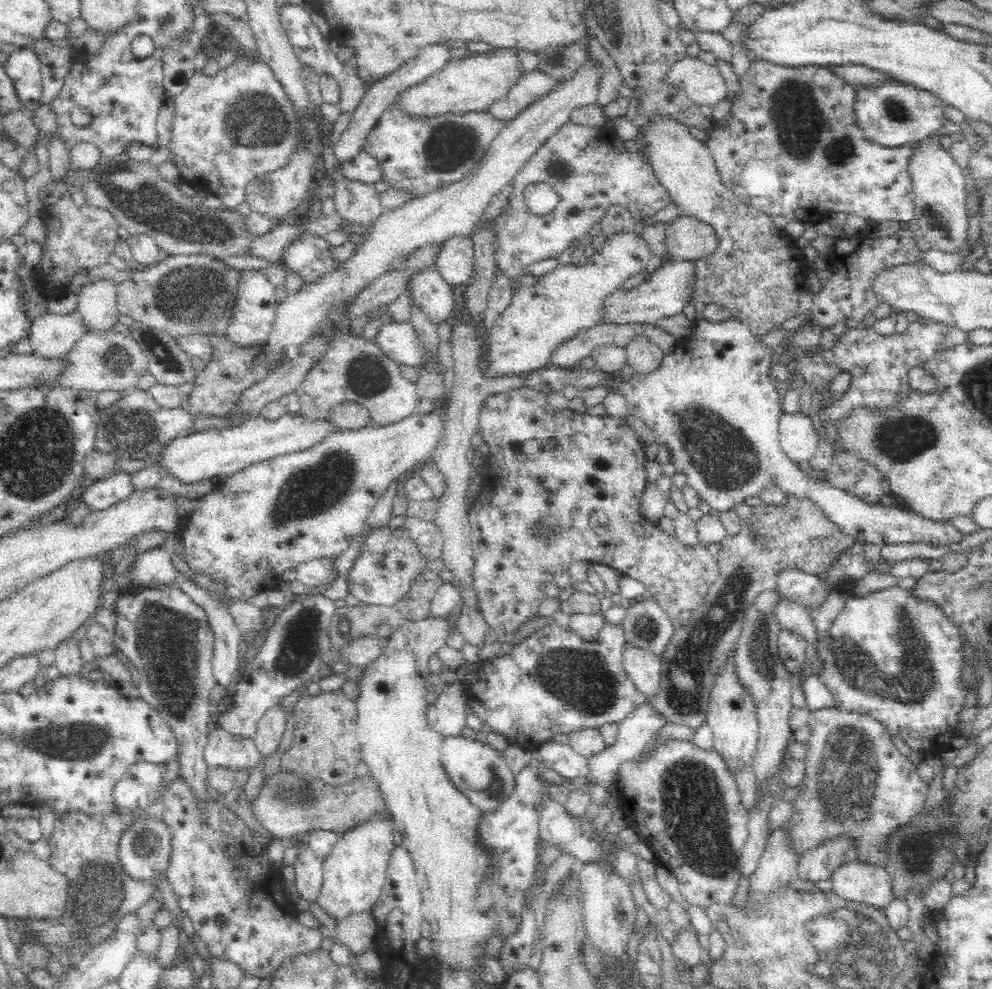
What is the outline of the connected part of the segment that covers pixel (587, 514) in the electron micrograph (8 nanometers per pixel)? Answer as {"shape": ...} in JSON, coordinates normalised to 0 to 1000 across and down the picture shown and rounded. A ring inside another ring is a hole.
{"shape":[[[520,391],[507,395],[498,395],[490,399],[485,406],[482,416],[482,427],[480,437],[484,439],[486,445],[494,453],[489,468],[487,480],[487,491],[484,499],[477,506],[473,516],[473,530],[475,531],[475,544],[478,549],[478,592],[482,599],[482,604],[486,613],[486,620],[493,633],[504,635],[510,631],[510,645],[514,643],[516,635],[524,628],[527,628],[534,620],[539,620],[550,603],[544,598],[543,594],[546,588],[555,588],[556,579],[570,576],[574,568],[590,566],[603,567],[613,570],[620,574],[621,577],[629,581],[637,582],[650,590],[652,601],[660,604],[675,624],[679,635],[689,635],[700,623],[700,619],[710,611],[714,604],[715,598],[725,581],[725,572],[723,564],[725,561],[724,551],[710,551],[706,549],[700,554],[690,554],[683,550],[680,542],[670,540],[660,529],[655,529],[649,525],[644,518],[644,512],[647,502],[651,497],[651,473],[652,461],[649,458],[649,447],[644,444],[641,435],[635,431],[632,420],[610,419],[609,421],[598,421],[593,418],[585,418],[571,413],[569,410],[564,415],[558,415],[552,410],[547,397],[538,393]],[[552,443],[563,443],[560,449],[552,449]]]}

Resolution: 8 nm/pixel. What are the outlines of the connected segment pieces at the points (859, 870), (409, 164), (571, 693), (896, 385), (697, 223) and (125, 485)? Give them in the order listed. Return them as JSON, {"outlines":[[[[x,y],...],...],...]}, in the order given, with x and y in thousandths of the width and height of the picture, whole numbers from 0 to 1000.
{"outlines":[[[[864,870],[847,876],[847,878],[843,880],[843,884],[839,886],[839,894],[841,902],[843,902],[847,908],[867,911],[877,918],[890,919],[903,907],[899,882],[895,881],[895,879],[886,878],[886,876],[882,878],[882,876],[866,874]]],[[[390,111],[378,131],[371,138],[367,152],[377,156],[381,162],[387,165],[387,169],[389,169],[389,182],[387,184],[391,188],[407,188],[415,191],[417,198],[424,198],[468,180],[482,166],[488,153],[500,140],[506,127],[508,124],[500,122],[488,113],[468,116],[450,115],[425,119],[423,122],[413,122],[403,114],[393,114]]],[[[550,629],[548,633],[544,633],[537,641],[526,645],[522,651],[508,653],[500,663],[496,663],[494,667],[489,669],[484,668],[484,673],[477,675],[476,688],[473,691],[466,692],[467,698],[471,702],[471,718],[473,718],[474,722],[483,726],[492,736],[495,736],[496,739],[507,742],[513,753],[523,752],[524,755],[529,755],[530,758],[539,757],[546,750],[555,749],[560,741],[575,742],[589,737],[603,737],[611,730],[627,730],[645,711],[649,710],[628,674],[630,651],[627,636],[624,632],[617,630],[612,629],[600,646],[590,648],[575,633],[568,634],[559,629]]],[[[917,321],[915,330],[909,336],[903,333],[897,338],[887,338],[879,331],[853,332],[849,338],[842,340],[839,350],[840,366],[849,373],[859,377],[859,388],[845,405],[827,415],[828,426],[842,424],[852,420],[859,412],[869,407],[886,410],[889,405],[898,407],[900,398],[909,393],[916,393],[914,374],[916,370],[929,368],[930,363],[938,360],[946,351],[961,349],[973,345],[976,336],[965,330],[954,329],[931,321]]],[[[685,217],[672,225],[669,251],[677,263],[712,263],[726,247],[722,230],[700,217]]],[[[116,476],[115,479],[98,486],[88,487],[89,494],[81,505],[81,510],[89,511],[91,516],[103,516],[127,507],[138,495],[135,481],[131,477]]]]}

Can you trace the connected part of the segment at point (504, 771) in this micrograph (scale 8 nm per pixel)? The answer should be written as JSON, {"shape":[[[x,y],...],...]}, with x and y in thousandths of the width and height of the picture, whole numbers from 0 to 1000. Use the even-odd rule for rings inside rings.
{"shape":[[[466,742],[448,745],[443,756],[443,770],[458,797],[484,820],[499,818],[518,799],[518,784],[508,765],[490,750],[476,749]]]}

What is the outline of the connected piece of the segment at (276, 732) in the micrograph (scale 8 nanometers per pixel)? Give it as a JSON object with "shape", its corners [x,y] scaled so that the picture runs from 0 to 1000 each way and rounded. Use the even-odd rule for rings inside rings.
{"shape":[[[274,715],[259,728],[256,739],[256,753],[264,766],[274,764],[280,758],[288,737],[286,719]]]}

